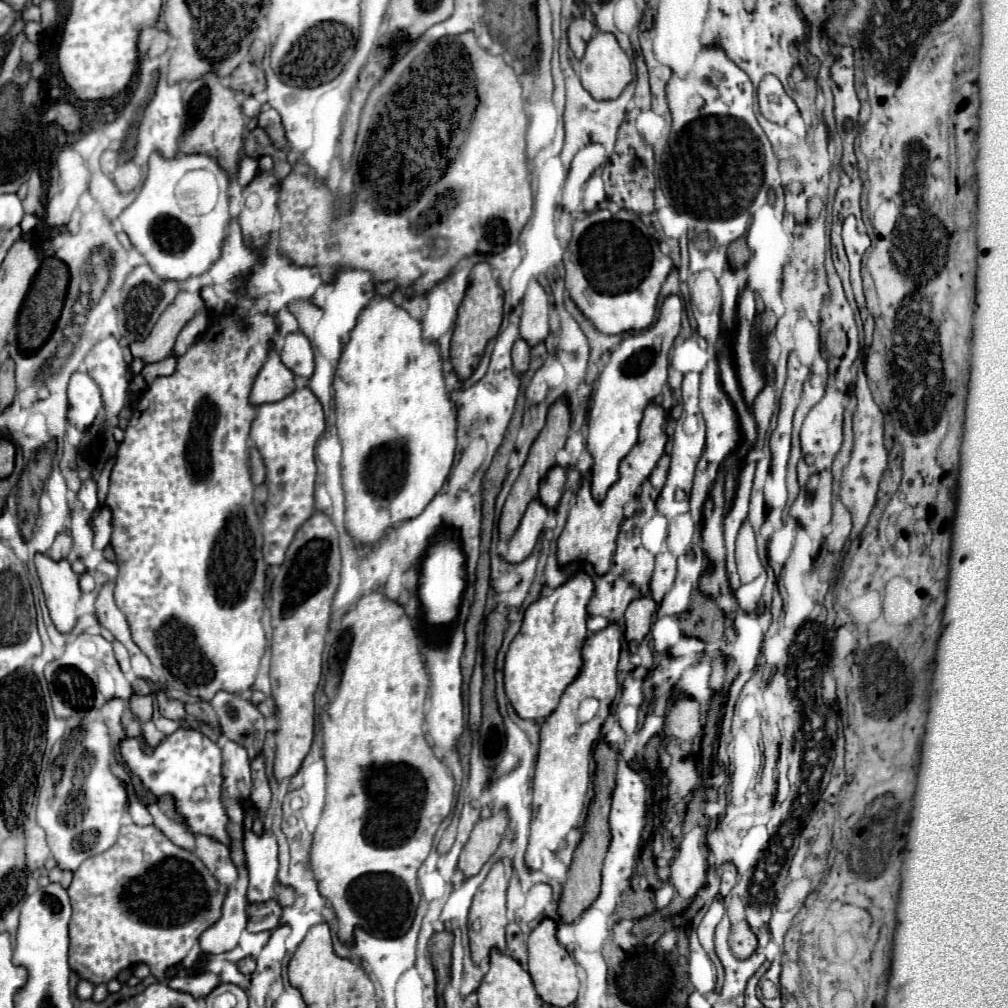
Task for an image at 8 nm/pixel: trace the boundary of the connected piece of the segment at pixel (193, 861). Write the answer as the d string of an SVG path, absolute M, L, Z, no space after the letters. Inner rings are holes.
M128 824L128 826L122 826L120 836L118 836L118 840L116 840L116 844L112 848L108 848L102 854L90 856L90 858L86 858L80 864L80 868L74 872L72 884L68 888L68 896L70 896L70 902L72 902L72 918L70 918L70 926L68 926L68 934L70 934L70 952L68 952L70 970L76 972L80 976L80 980L88 980L92 984L106 984L112 978L116 978L118 972L122 972L124 968L130 968L130 966L140 964L140 962L148 964L150 972L160 980L164 976L166 968L170 968L170 966L178 964L180 960L184 960L186 954L190 952L190 948L200 938L200 934L220 920L220 916L222 916L222 902L226 898L226 890L220 888L218 880L210 874L210 870L200 862L200 858L196 854L192 854L192 852L188 852L188 850L178 848L176 844L172 844L156 826Z

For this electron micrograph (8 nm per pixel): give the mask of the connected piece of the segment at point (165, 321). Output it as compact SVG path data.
M182 290L176 296L176 300L172 302L172 306L168 306L168 310L160 316L160 320L156 322L152 334L144 342L130 344L132 356L134 358L142 358L146 364L164 360L172 352L176 336L180 334L180 330L184 328L184 324L202 306L204 306L204 302L200 300L198 292L190 294L190 292Z

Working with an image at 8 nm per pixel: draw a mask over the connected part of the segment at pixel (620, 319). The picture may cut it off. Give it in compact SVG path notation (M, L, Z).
M598 210L574 222L574 236L568 246L568 254L564 256L564 266L568 268L566 290L572 302L594 324L594 328L598 328L602 334L612 336L612 334L646 330L654 322L658 294L666 276L672 270L672 260L670 256L660 252L658 240L650 236L648 226L640 222L638 214L628 210L620 210L618 214Z

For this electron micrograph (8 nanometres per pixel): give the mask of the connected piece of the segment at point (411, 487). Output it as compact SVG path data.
M376 294L362 308L350 340L344 344L332 386L336 430L342 444L346 528L354 542L374 544L396 522L416 518L444 486L456 454L458 408L444 384L438 344L424 340L422 322L394 304L390 294Z

